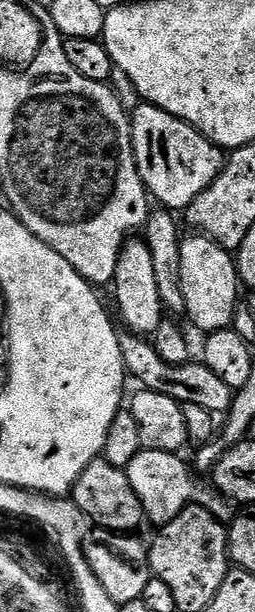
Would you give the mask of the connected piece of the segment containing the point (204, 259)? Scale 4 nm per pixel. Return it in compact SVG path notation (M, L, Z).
M189 233L182 238L179 261L181 262L179 269L181 292L187 319L190 319L201 333L232 328L233 315L239 306L237 300L239 280L234 256L209 236Z

